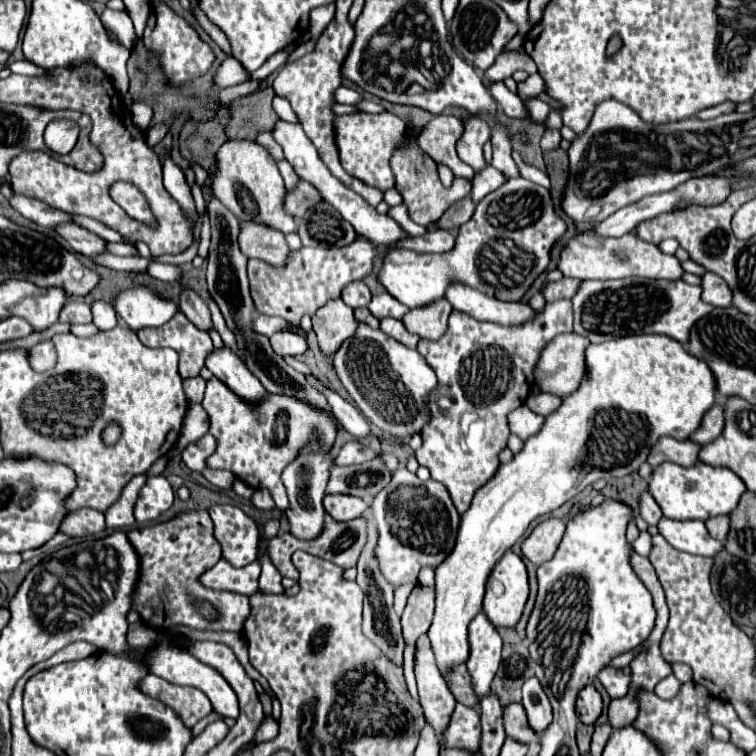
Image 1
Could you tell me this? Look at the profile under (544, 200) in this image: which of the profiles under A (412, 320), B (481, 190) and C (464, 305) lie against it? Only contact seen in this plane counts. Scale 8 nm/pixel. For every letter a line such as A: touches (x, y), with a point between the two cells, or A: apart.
A: touches (426, 303)
B: touches (492, 191)
C: touches (471, 286)

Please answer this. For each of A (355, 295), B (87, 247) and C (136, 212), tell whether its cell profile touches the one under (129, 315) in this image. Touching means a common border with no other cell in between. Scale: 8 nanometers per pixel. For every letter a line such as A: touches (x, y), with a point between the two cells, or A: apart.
A: apart
B: apart
C: apart

